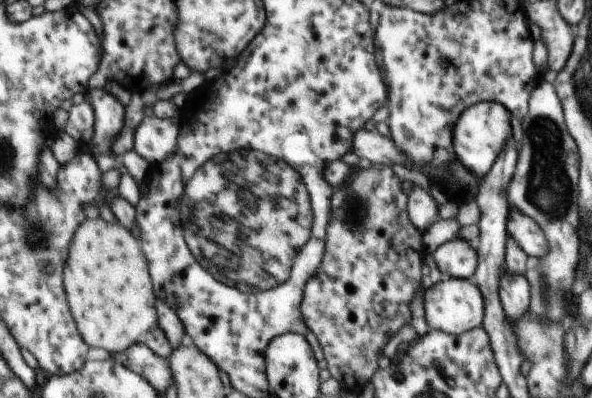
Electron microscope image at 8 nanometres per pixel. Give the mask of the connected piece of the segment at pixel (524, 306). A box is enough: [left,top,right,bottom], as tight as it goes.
[498,271,530,322]

